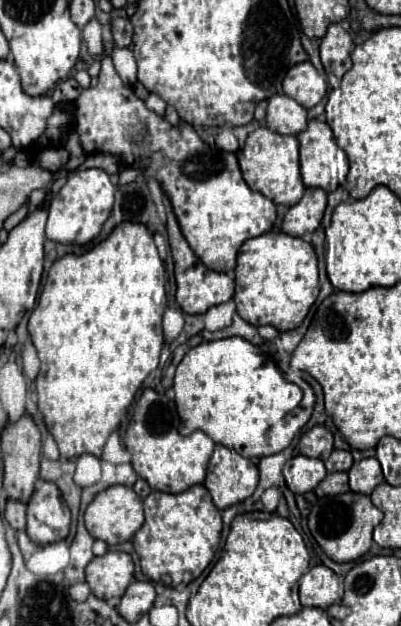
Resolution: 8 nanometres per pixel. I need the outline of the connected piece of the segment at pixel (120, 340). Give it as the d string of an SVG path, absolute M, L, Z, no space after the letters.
M132 221L116 225L116 229L112 229L112 233L90 251L82 255L64 255L50 267L38 305L29 317L28 334L42 361L40 373L34 381L38 409L44 413L46 427L54 435L62 459L70 459L82 453L100 457L108 435L126 415L130 403L135 400L136 391L150 375L150 371L158 367L164 345L164 281L164 263L158 255L150 229Z

